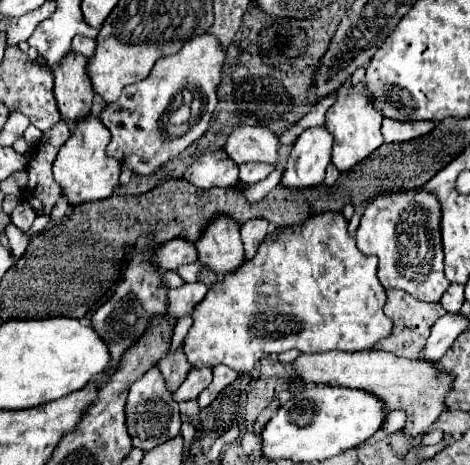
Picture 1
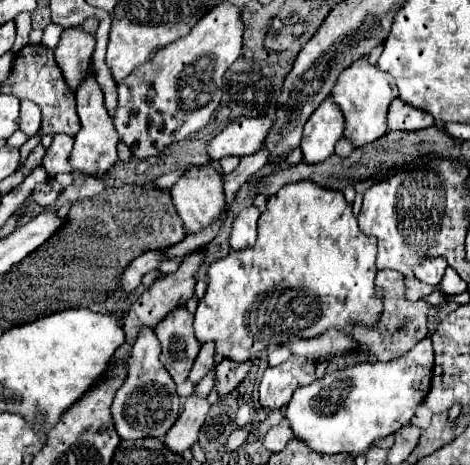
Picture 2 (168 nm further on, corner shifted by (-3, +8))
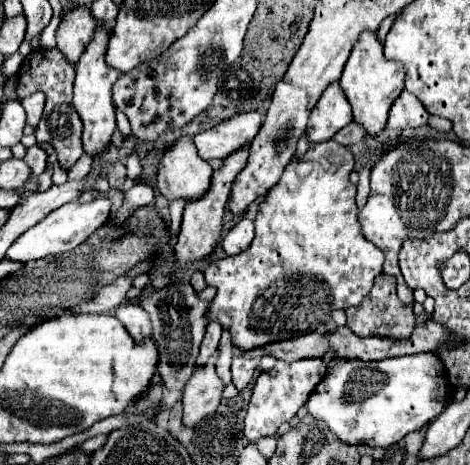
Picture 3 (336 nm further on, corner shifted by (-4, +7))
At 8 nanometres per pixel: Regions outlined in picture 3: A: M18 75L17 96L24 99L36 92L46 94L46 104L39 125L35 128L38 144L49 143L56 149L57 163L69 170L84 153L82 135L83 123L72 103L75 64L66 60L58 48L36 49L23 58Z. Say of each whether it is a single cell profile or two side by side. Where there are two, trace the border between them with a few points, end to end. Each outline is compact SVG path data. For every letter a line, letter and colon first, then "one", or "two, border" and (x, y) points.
A: one

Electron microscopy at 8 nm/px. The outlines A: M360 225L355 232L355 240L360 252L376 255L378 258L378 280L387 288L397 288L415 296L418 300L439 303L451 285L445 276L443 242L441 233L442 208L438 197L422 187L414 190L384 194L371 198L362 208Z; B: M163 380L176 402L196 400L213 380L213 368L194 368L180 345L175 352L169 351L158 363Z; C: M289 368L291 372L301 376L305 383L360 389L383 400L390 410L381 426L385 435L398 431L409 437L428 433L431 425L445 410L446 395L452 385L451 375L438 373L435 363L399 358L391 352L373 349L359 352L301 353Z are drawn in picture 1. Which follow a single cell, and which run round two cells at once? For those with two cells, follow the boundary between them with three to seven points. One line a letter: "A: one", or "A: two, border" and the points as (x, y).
A: one
B: two, border (191, 367), (183, 380), (173, 393)
C: two, border (390, 411), (401, 409), (404, 412), (406, 418), (401, 430)

